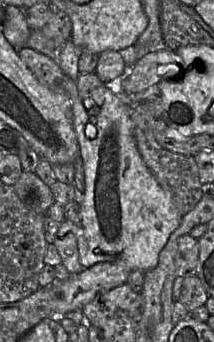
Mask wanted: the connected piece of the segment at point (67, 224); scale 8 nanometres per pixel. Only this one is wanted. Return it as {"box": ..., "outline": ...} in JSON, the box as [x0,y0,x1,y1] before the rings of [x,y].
{"box":[53,219,84,275],"outline":[[[65,219],[60,223],[53,241],[61,256],[62,264],[71,275],[75,275],[84,269],[79,260],[77,244],[79,227],[79,225]]]}

